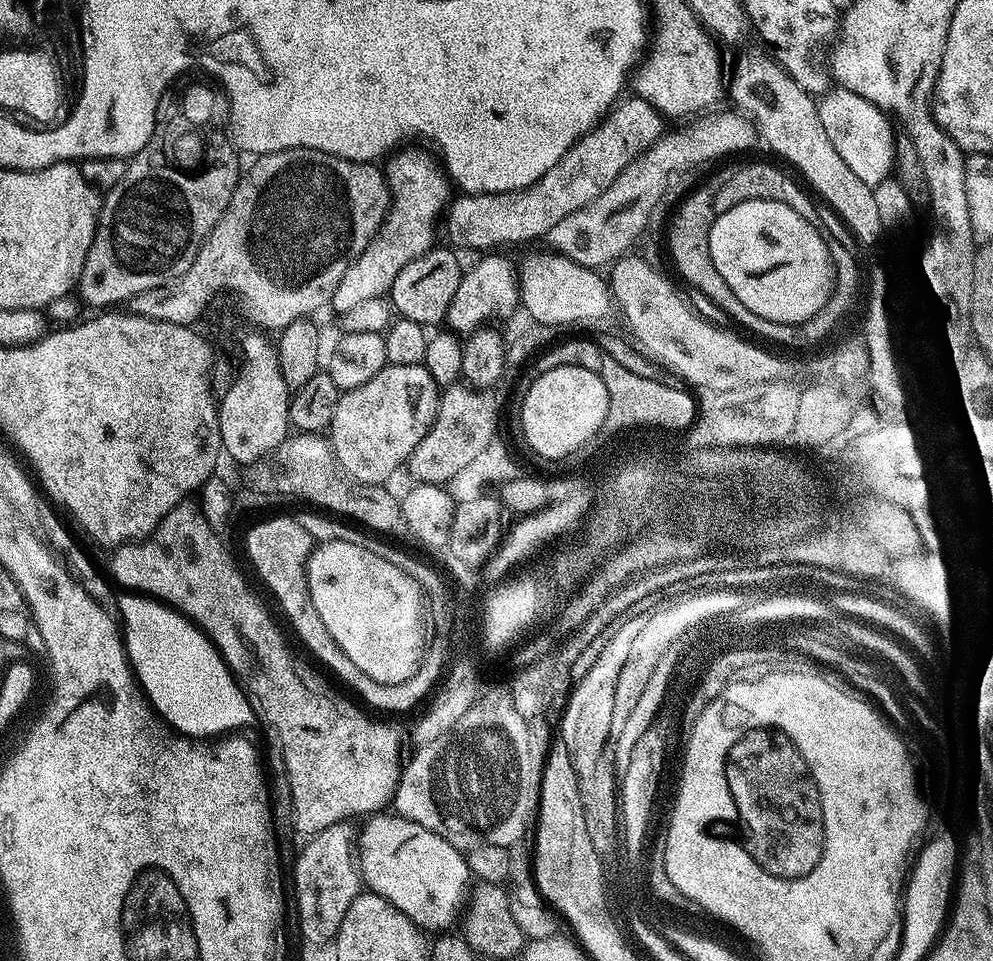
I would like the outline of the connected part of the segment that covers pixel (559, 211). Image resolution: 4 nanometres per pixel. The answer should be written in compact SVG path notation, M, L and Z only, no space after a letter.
M635 94L629 96L629 100L621 99L592 131L585 134L573 148L566 150L566 154L562 154L562 158L558 158L558 162L554 162L554 166L550 166L550 170L546 170L546 174L542 174L542 178L538 178L530 186L513 192L478 192L457 195L457 200L455 197L447 205L448 221L442 224L442 228L444 226L448 231L447 243L457 249L473 248L474 251L480 252L476 254L484 254L489 250L504 250L507 244L524 244L527 240L538 239L539 236L540 239L547 237L548 231L557 222L562 222L566 214L574 214L574 210L582 210L582 206L594 202L594 198L598 198L598 194L606 191L614 182L614 178L618 178L618 174L622 174L622 170L630 166L630 162L637 160L666 132L666 127L664 128L666 120L659 109L643 100L641 96Z

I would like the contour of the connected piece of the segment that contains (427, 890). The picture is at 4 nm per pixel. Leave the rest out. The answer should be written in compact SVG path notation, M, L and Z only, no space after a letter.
M372 814L358 834L358 863L363 883L384 896L425 933L444 934L452 924L452 896L468 892L468 862L465 853L438 833L410 822L405 816Z

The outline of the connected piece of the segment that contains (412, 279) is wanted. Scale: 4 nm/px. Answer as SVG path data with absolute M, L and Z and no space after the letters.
M443 246L433 247L426 254L414 258L410 266L402 266L402 274L394 278L394 286L390 293L392 307L405 320L413 320L425 326L436 326L438 322L443 323L447 317L449 304L460 285L463 276L463 267L453 249Z

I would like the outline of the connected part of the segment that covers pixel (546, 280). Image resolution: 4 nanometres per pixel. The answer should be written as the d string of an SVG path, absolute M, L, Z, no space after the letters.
M544 250L541 256L532 256L522 264L522 275L519 277L520 298L523 311L528 311L529 321L540 326L548 324L584 324L587 320L600 320L614 308L614 299L609 291L609 281L595 268L587 268L570 258Z

